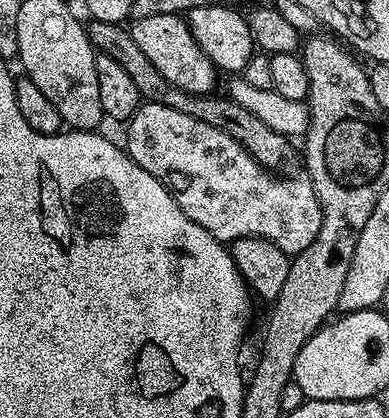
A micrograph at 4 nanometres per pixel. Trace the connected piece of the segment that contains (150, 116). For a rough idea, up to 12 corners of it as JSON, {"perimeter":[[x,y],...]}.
{"perimeter":[[145,101],[128,155],[219,242],[314,244],[311,182]]}

